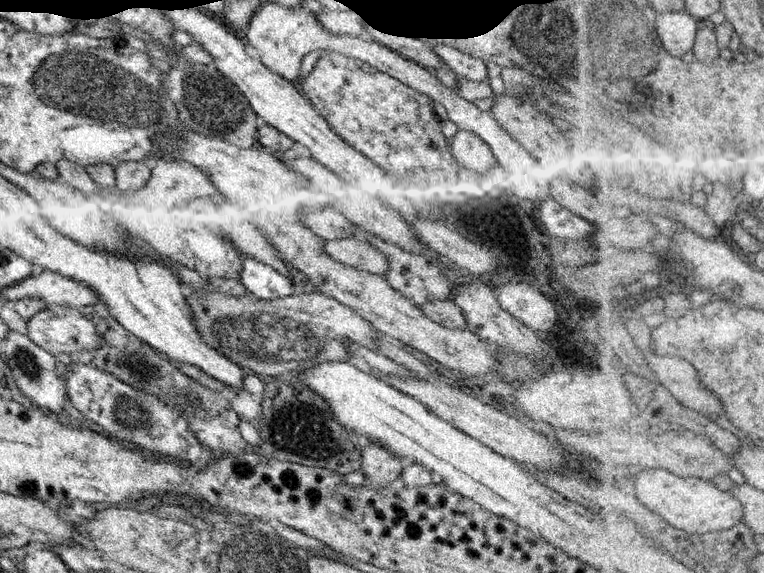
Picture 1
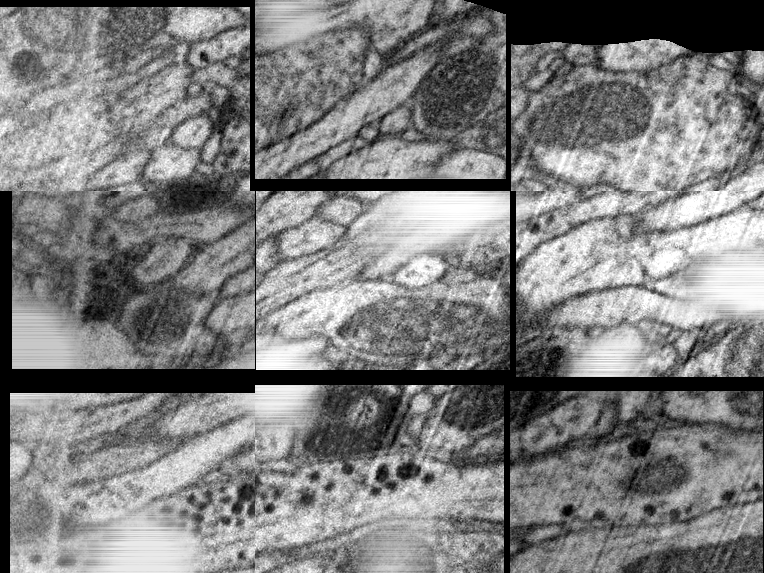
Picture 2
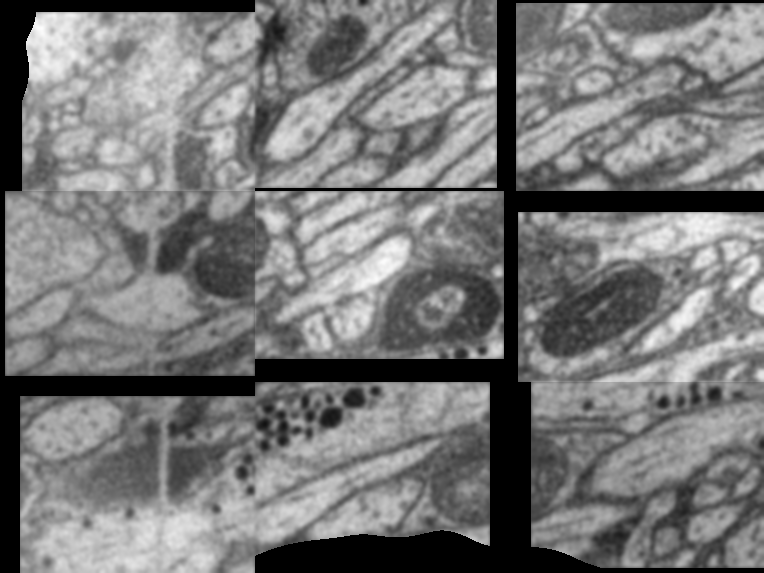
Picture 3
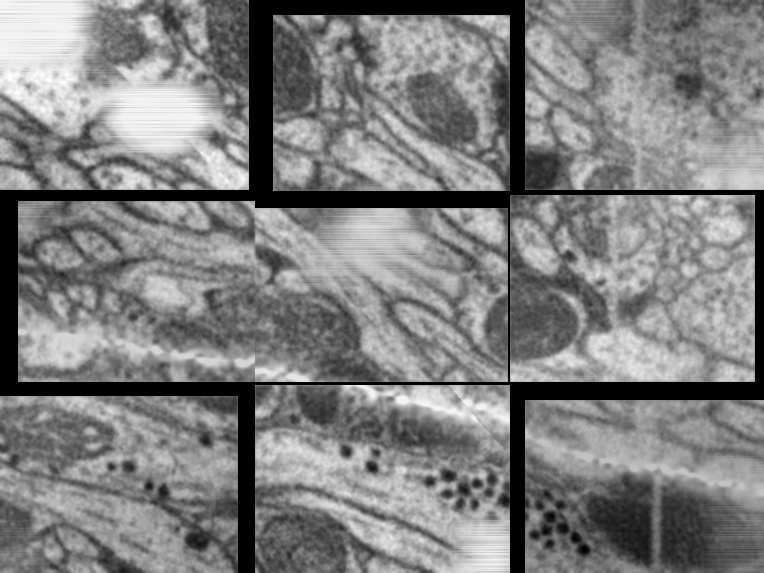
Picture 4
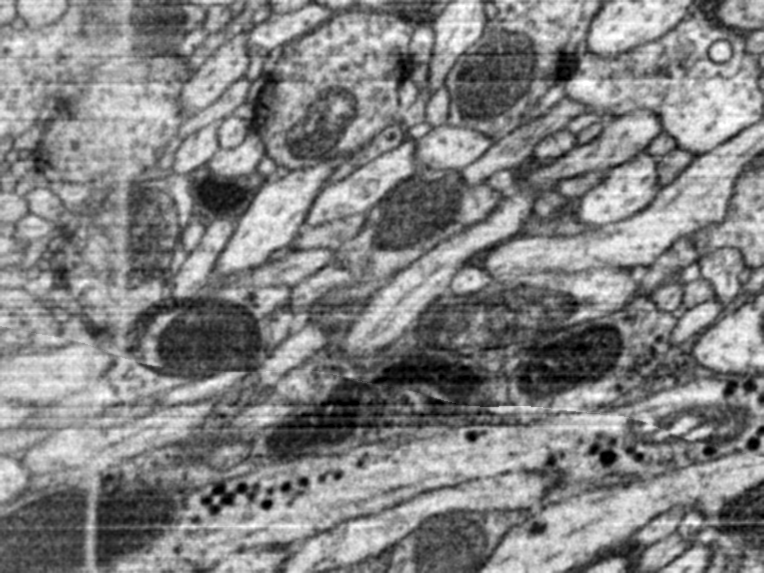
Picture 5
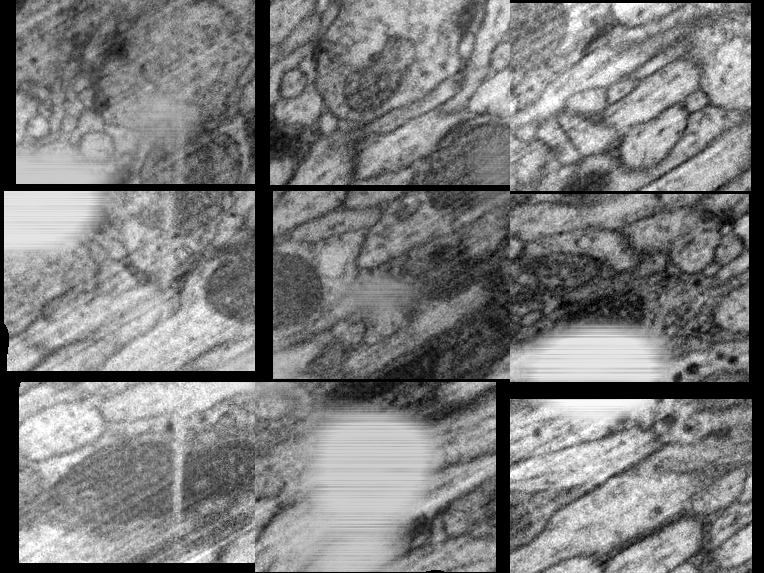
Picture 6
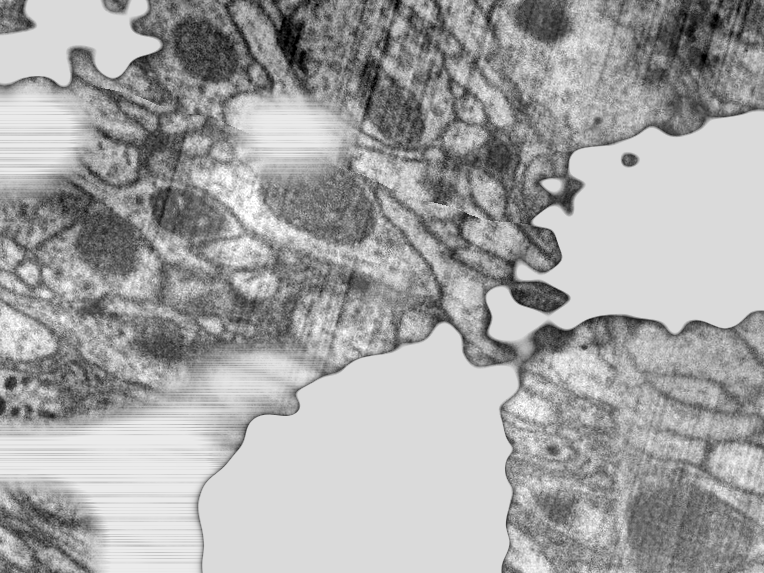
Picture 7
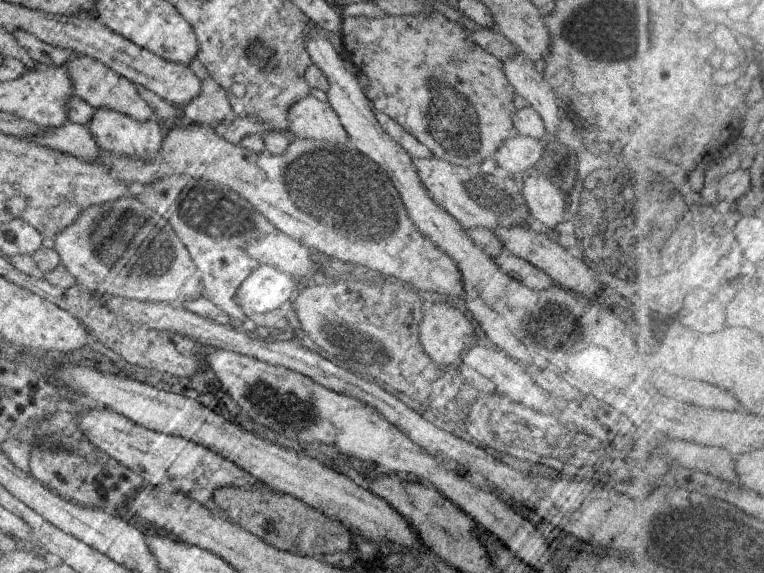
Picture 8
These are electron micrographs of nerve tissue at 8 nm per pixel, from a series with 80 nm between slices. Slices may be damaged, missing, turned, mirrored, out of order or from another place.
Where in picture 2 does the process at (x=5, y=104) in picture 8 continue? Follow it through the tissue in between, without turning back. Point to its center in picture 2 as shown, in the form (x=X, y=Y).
(x=649, y=133)

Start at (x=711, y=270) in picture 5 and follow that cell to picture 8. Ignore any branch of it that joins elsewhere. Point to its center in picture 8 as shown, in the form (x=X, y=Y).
(x=16, y=237)

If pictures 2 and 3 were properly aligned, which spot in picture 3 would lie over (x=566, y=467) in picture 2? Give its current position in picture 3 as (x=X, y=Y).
(x=667, y=376)

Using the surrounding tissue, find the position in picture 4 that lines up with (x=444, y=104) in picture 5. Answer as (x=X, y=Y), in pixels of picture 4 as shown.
(x=320, y=89)

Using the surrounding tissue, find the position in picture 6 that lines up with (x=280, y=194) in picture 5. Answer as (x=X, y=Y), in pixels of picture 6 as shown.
(x=339, y=143)

